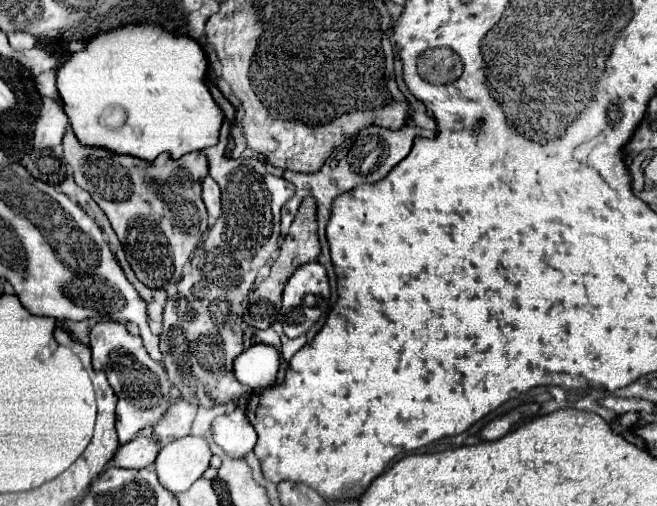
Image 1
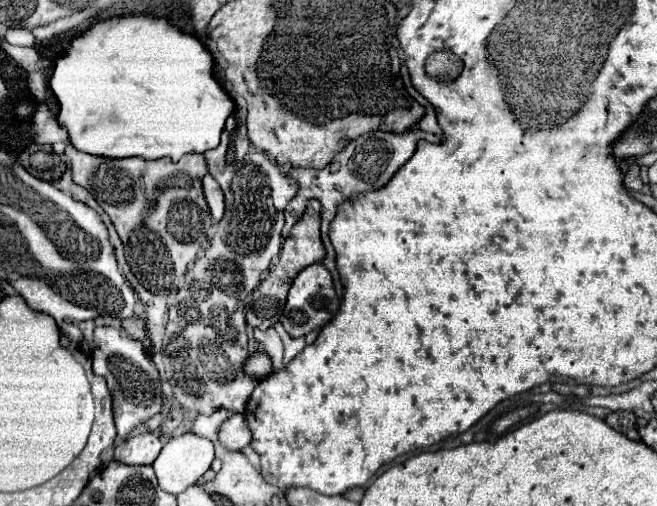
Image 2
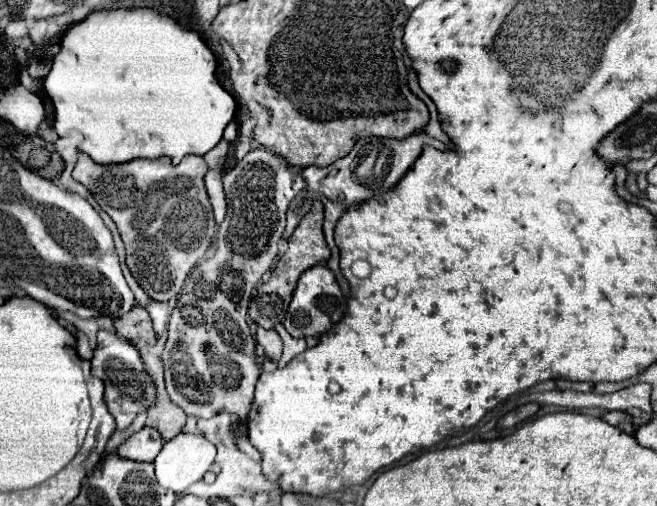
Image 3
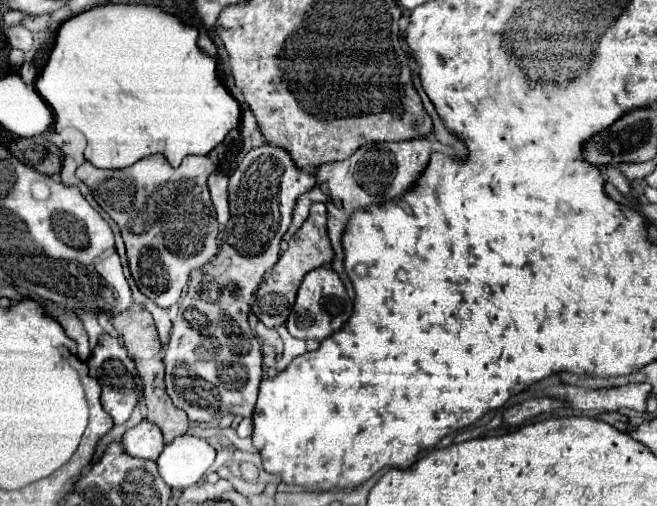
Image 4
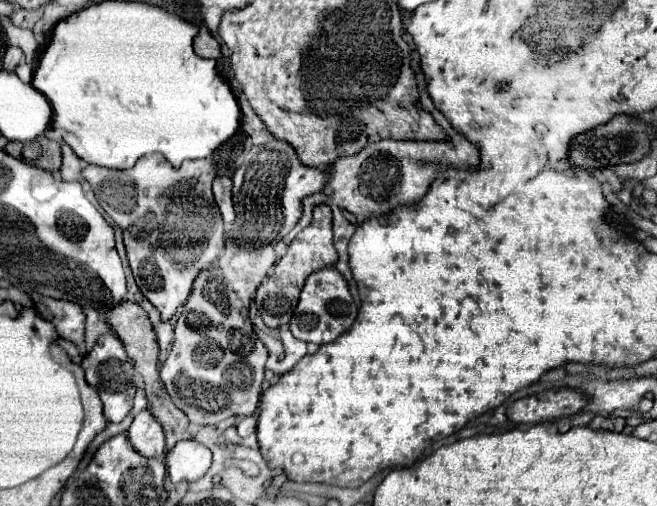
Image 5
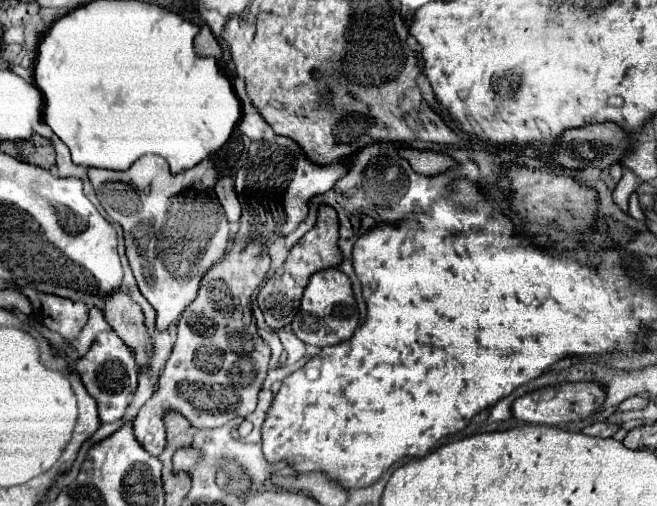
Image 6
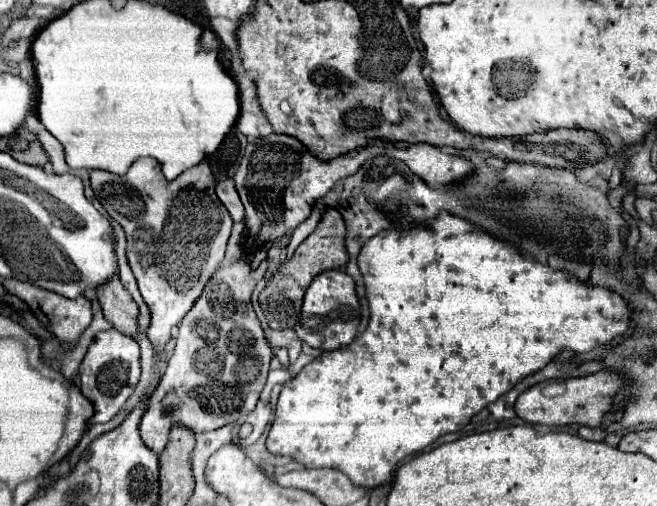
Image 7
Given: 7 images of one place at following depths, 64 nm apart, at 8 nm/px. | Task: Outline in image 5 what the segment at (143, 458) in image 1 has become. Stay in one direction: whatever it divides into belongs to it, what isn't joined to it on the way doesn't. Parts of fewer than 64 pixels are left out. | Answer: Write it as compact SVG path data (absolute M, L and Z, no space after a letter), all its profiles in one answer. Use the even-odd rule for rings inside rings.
M148 410L140 412L128 428L128 438L136 452L140 452L146 458L162 458L164 454L164 434L162 426L154 422L152 414Z

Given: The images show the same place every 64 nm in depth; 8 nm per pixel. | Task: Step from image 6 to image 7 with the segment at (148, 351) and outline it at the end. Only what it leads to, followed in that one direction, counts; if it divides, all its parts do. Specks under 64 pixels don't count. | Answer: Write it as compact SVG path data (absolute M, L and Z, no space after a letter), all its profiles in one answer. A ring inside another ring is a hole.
M114 276L108 284L98 288L98 302L104 310L104 318L122 334L136 338L138 334L138 308L128 290L120 284L118 276Z

